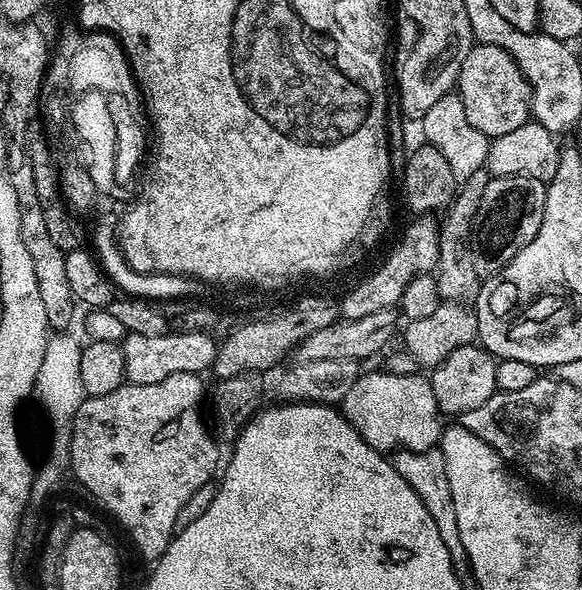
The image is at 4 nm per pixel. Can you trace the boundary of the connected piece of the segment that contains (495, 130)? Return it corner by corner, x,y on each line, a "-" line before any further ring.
477,43
467,53
455,84
456,94
467,109
467,121
487,136
512,133
519,125
530,122
533,91
519,65
502,47

